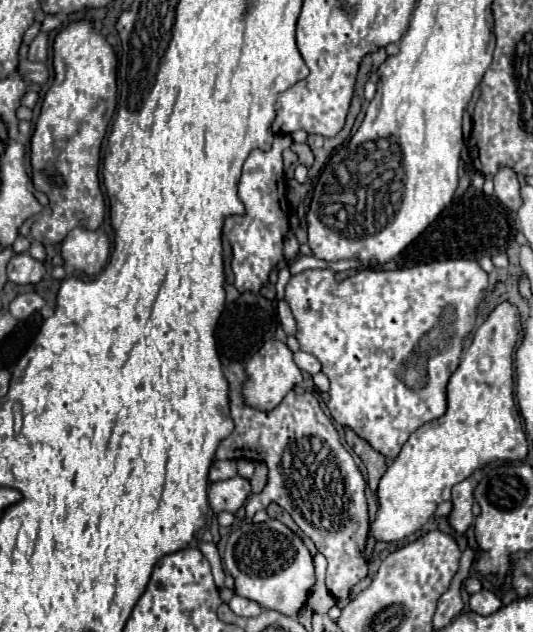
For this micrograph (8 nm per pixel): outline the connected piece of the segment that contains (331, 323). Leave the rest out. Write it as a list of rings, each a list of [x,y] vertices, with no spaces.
[[[448,259],[448,261],[434,261],[426,265],[414,265],[410,269],[396,269],[396,271],[360,271],[354,277],[348,277],[342,283],[330,281],[330,269],[310,269],[302,271],[294,277],[290,277],[286,285],[286,301],[292,309],[292,315],[296,317],[298,331],[296,339],[300,343],[302,351],[308,351],[322,363],[322,373],[330,379],[330,401],[328,409],[338,425],[348,425],[354,433],[358,433],[362,439],[366,439],[376,451],[380,451],[388,459],[396,459],[398,451],[406,443],[412,431],[422,427],[422,423],[434,421],[446,413],[446,383],[454,369],[458,367],[460,353],[462,353],[462,343],[472,331],[476,323],[476,307],[486,295],[488,289],[488,275],[486,271],[476,263],[468,259]]]

